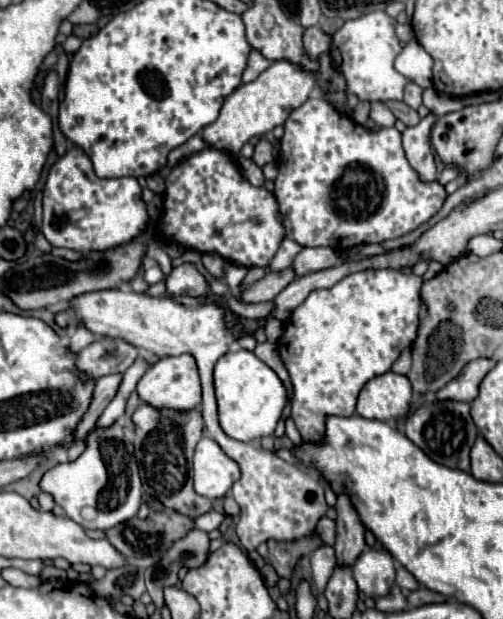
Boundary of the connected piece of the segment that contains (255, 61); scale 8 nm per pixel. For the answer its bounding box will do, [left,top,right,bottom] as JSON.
[243,51,271,83]

